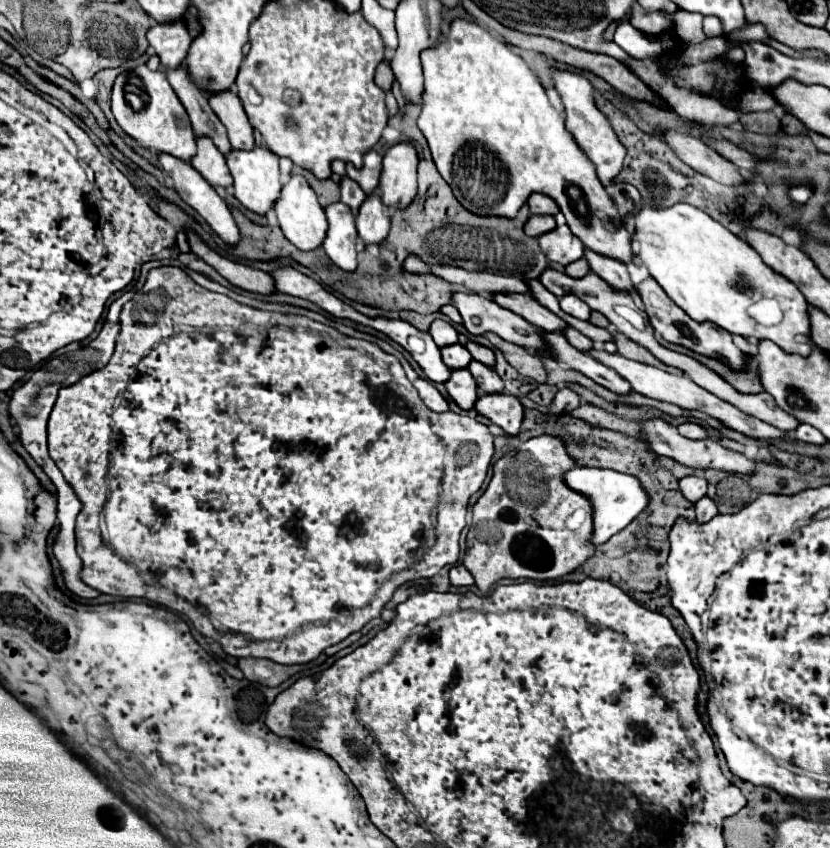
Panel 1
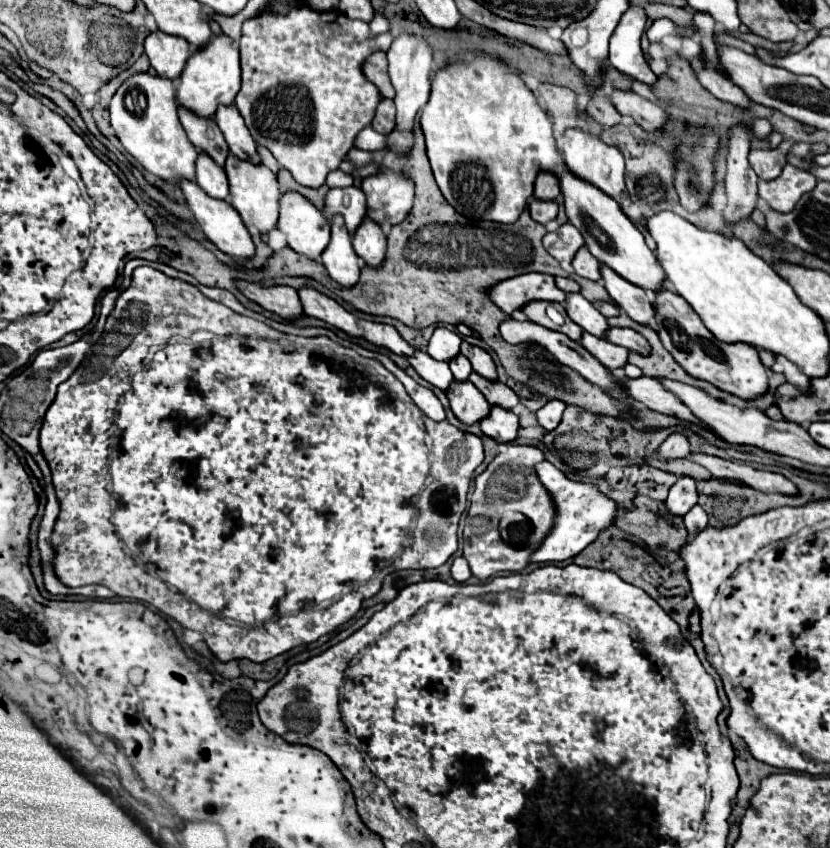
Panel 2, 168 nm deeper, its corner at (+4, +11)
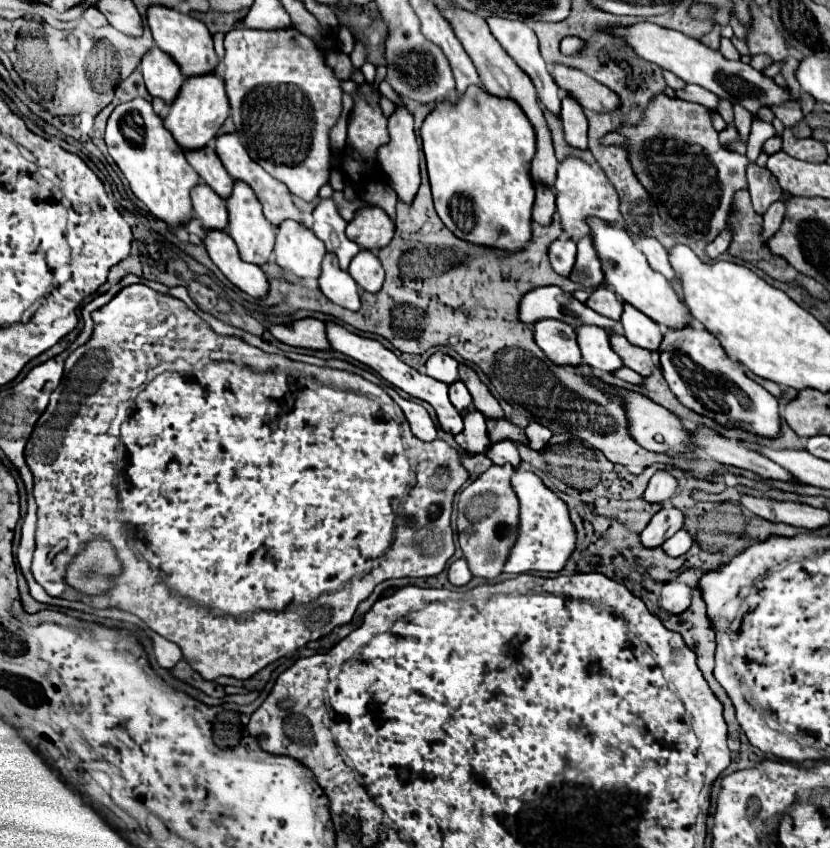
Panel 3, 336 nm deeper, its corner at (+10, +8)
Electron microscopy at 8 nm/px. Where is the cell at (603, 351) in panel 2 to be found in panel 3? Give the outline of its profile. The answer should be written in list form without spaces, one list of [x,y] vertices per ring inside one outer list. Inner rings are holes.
[[[623,365],[623,369],[619,369],[619,373],[613,373],[613,377],[619,377],[619,379],[623,379],[627,383],[633,383],[633,385],[641,385],[641,381],[643,381],[639,373],[635,373],[633,369],[627,369],[625,365]]]

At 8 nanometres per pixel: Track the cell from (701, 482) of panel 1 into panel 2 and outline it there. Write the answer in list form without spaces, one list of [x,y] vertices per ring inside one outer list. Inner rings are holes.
[[[689,476],[679,478],[677,484],[671,486],[669,496],[665,500],[667,512],[671,516],[685,516],[695,504],[697,504],[697,482]]]

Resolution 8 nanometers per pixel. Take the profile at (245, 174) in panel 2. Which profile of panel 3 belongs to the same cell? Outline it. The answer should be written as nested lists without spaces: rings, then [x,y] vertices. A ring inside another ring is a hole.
[[[233,181],[233,191],[231,197],[227,197],[227,211],[229,211],[229,225],[227,225],[227,233],[233,237],[233,241],[239,247],[239,253],[245,261],[261,265],[267,263],[273,251],[273,243],[275,243],[275,227],[267,221],[267,217],[261,211],[259,199],[255,199],[255,191],[243,183],[243,181]]]

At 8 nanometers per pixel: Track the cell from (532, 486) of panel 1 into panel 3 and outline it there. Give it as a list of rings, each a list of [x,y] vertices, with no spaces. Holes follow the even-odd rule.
[[[491,465],[483,475],[469,483],[459,499],[459,545],[463,557],[475,577],[495,579],[503,573],[503,565],[511,549],[515,547],[515,537],[519,531],[519,499],[511,489],[511,475],[515,467],[511,465]]]

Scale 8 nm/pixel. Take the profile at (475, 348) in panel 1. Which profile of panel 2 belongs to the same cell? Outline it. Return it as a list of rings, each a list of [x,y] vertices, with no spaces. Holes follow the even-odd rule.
[[[463,342],[463,344],[461,344],[461,354],[471,362],[473,372],[477,372],[479,376],[483,376],[483,378],[489,380],[489,382],[495,382],[495,380],[497,380],[495,364],[493,364],[491,356],[489,356],[483,348],[477,348],[477,346],[471,346],[471,344]]]

